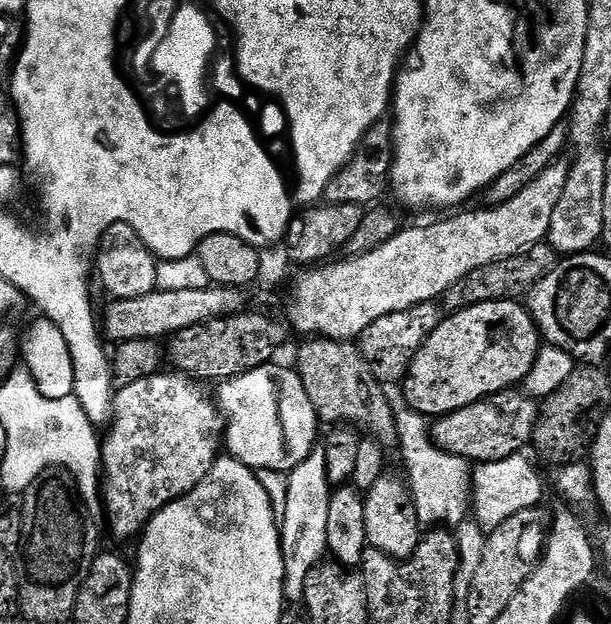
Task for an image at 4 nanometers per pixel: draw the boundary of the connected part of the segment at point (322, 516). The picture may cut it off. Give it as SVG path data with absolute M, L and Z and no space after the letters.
M314 450L305 461L301 461L289 472L286 479L288 481L288 500L279 528L279 544L283 550L283 564L285 565L283 594L290 602L292 599L293 602L302 604L305 581L309 573L320 566L328 554L325 529L329 525L329 501L333 484L329 481L323 450Z

